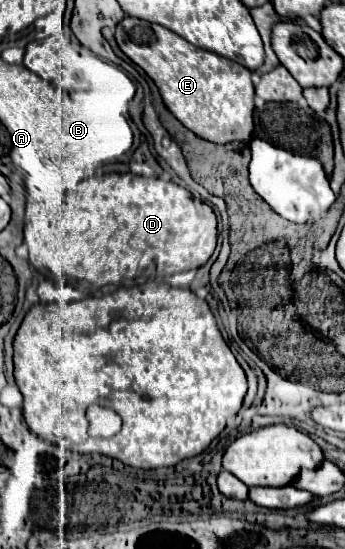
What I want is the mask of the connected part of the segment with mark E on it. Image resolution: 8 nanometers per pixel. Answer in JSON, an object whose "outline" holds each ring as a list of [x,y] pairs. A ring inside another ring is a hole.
{"outline":[[[125,17],[117,25],[115,39],[119,49],[155,81],[165,107],[195,135],[211,143],[251,139],[255,91],[249,69],[191,45],[157,23],[137,17]]]}

